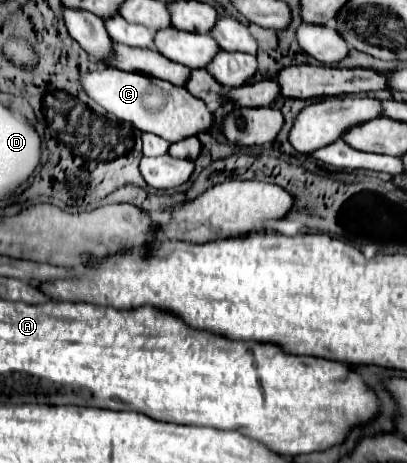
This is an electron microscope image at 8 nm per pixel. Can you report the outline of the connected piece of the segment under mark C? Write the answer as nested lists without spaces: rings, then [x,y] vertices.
[[[101,67],[97,71],[85,73],[81,77],[81,83],[83,89],[89,91],[89,97],[97,101],[105,111],[121,121],[135,125],[139,131],[159,135],[169,143],[207,133],[215,121],[207,105],[201,99],[193,97],[185,87],[159,81],[155,77],[145,77],[141,73],[125,73],[115,67]]]

